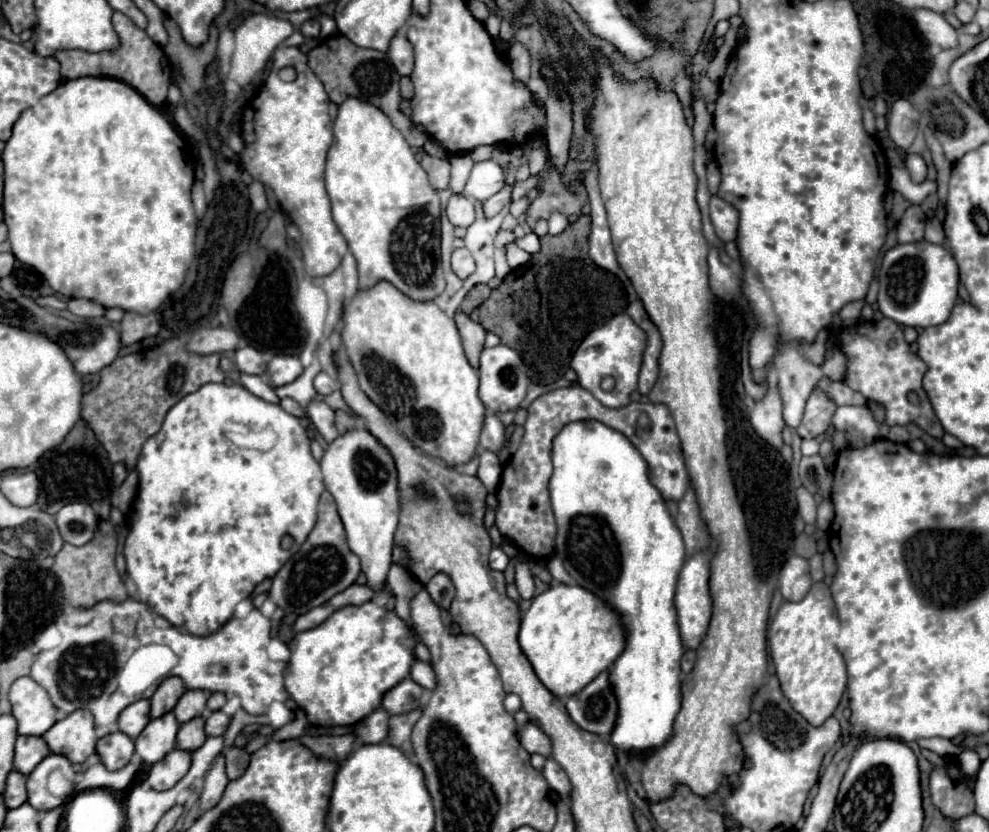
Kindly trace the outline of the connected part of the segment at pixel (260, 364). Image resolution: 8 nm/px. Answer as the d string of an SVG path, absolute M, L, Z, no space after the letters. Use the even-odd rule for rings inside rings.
M245 346L245 348L239 348L235 350L235 364L239 368L239 372L245 372L245 374L263 374L265 372L265 356L255 350L253 346Z

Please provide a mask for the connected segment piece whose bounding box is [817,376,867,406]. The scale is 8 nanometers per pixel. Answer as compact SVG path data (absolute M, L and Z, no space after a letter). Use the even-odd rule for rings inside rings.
M823 376L823 378L817 382L817 388L819 388L831 402L835 402L837 406L865 406L865 404L867 404L867 400L865 400L859 392L853 392L853 390L847 388L845 384L835 382L835 380L829 380L827 376Z

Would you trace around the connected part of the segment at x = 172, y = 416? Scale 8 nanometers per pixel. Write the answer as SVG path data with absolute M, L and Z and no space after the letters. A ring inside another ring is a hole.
M205 384L181 398L167 412L161 430L143 444L137 472L139 492L129 514L131 526L123 546L127 574L135 584L137 598L145 606L173 626L197 636L207 636L221 628L221 624L233 616L235 606L245 600L259 582L273 578L281 564L301 548L305 536L313 530L317 500L325 490L319 462L311 456L309 438L299 420L281 406L255 398L239 384ZM227 416L229 422L233 422L233 418L263 420L277 436L275 444L265 452L235 446L223 434ZM283 536L293 538L291 548L281 546Z

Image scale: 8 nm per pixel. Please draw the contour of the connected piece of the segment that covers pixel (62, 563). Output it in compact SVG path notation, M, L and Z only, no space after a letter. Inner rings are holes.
M101 520L97 532L89 544L77 548L73 544L65 544L63 550L55 556L51 572L59 578L63 588L63 598L75 608L91 608L101 600L123 602L127 598L127 590L121 582L121 576L115 568L115 554L117 554L117 540L115 528L109 520Z

